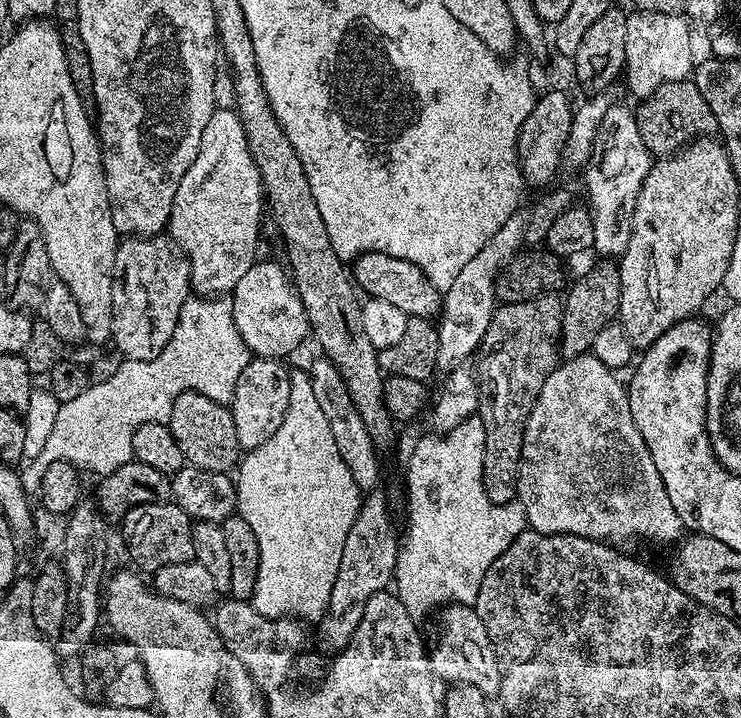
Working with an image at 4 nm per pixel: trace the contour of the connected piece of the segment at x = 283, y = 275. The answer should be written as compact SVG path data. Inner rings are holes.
M264 258L257 259L230 293L234 326L238 326L242 342L256 358L288 358L288 355L310 336L308 315L302 306L302 298L296 293L296 285L289 269L283 263L280 264Z

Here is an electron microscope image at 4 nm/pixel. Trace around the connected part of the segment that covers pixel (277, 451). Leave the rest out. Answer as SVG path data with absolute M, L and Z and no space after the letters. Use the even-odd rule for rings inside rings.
M307 371L292 372L290 406L286 406L282 426L278 426L278 430L274 430L272 437L262 442L262 446L251 449L241 459L234 479L236 512L246 518L260 547L258 582L250 601L252 608L271 620L303 618L305 621L319 621L327 613L330 590L334 590L334 578L338 578L342 546L346 542L346 534L350 534L350 526L354 526L362 493L352 481L346 462L342 462L342 454L338 454L330 422L321 404L314 398L314 386L310 384Z

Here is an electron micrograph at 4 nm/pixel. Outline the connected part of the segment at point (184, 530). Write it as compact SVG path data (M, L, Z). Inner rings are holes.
M174 502L134 506L124 515L122 521L124 540L128 543L128 556L144 574L157 572L162 566L171 566L173 562L195 560L193 525L192 517Z

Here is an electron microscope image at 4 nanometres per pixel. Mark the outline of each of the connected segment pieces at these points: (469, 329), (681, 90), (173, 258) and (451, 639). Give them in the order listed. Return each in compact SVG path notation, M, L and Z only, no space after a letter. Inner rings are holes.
M518 210L506 222L502 222L502 230L458 270L458 278L443 293L442 307L438 317L438 365L441 369L451 370L469 363L468 359L475 354L484 343L484 335L496 312L496 275L505 268L525 247L524 222L526 216Z
M692 78L658 86L654 94L639 101L635 114L638 134L642 134L642 142L646 142L646 150L654 158L673 155L692 141L711 137L717 131L714 114L710 106L706 106L706 98L702 98L702 90L698 90Z
M163 235L130 236L121 239L116 246L114 274L112 275L112 339L111 343L121 352L121 357L129 360L152 360L170 342L178 314L189 299L190 277L188 262L174 247L171 239Z
M451 603L443 609L444 629L440 632L440 641L430 652L432 675L437 681L448 680L452 684L469 684L478 686L482 694L489 698L500 695L500 671L498 658L494 654L494 646L490 642L490 634L486 634L486 626L482 626L482 618L478 618L475 607L467 604Z

